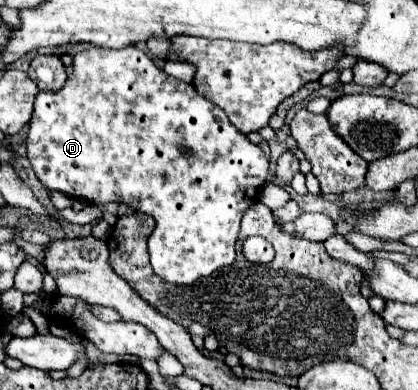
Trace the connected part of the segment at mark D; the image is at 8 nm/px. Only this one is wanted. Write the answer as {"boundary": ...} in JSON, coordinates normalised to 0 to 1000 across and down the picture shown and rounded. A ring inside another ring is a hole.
{"boundary":[[[215,118],[211,128],[196,128],[177,144],[177,195],[158,205],[153,226],[139,236],[91,236],[86,246],[86,282],[77,287],[72,303],[72,333],[67,333],[67,410],[91,451],[91,462],[120,482],[153,492],[172,508],[196,508],[215,523],[258,523],[258,518],[292,518],[330,544],[359,549],[373,564],[373,590],[354,610],[354,646],[359,646],[359,677],[373,708],[392,713],[402,728],[421,733],[459,733],[478,713],[493,713],[498,703],[512,703],[541,682],[555,682],[565,667],[565,621],[569,621],[569,595],[574,595],[574,564],[584,538],[617,513],[622,482],[636,472],[636,446],[641,446],[641,405],[622,385],[622,374],[593,364],[589,349],[579,349],[541,303],[541,292],[507,262],[498,262],[488,246],[478,246],[459,215],[445,215],[435,205],[421,205],[402,195],[392,179],[378,179],[378,169],[354,149],[349,133],[335,123],[301,118],[287,128],[263,128],[263,123],[239,123],[239,118]],[[431,374],[445,374],[459,395],[431,395]]]}

